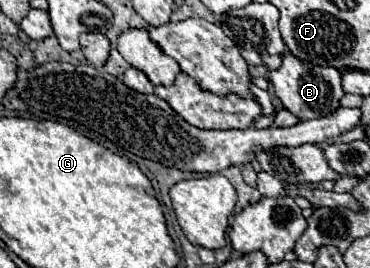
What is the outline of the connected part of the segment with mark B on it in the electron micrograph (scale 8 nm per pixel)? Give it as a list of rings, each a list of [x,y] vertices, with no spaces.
[[[290,52],[282,56],[282,66],[278,70],[270,70],[270,82],[274,84],[276,96],[282,100],[284,108],[290,110],[298,120],[322,118],[322,116],[332,114],[340,106],[338,100],[344,96],[340,80],[342,76],[336,68],[312,66],[308,62],[294,58]]]

